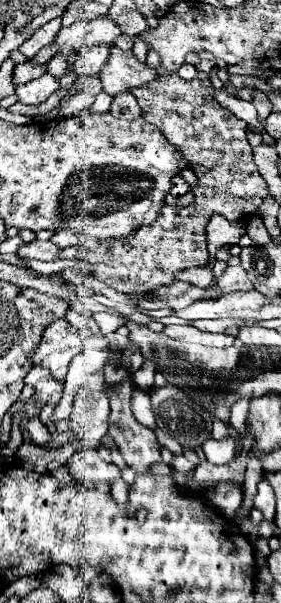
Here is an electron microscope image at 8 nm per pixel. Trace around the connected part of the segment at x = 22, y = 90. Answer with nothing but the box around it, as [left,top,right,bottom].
[17,73,59,105]

